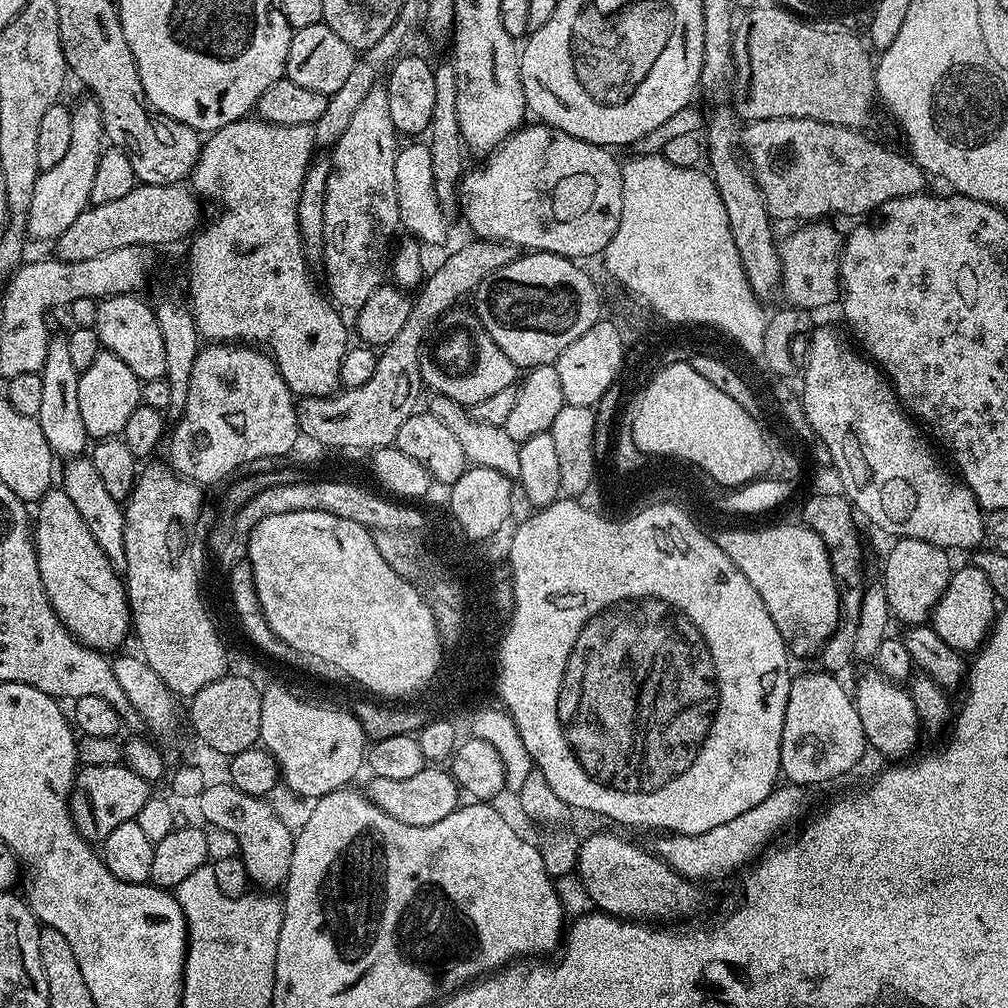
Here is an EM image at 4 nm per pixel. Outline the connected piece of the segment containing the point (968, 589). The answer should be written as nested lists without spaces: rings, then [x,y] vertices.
[[[974,566],[967,567],[957,567],[953,571],[950,582],[930,617],[930,627],[938,634],[938,638],[942,638],[946,646],[961,654],[975,653],[983,645],[998,615],[998,597],[990,586],[990,578],[986,578],[986,574]]]

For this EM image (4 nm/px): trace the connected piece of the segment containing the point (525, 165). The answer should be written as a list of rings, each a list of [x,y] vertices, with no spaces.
[[[532,122],[521,126],[517,132],[512,133],[495,152],[487,157],[488,164],[467,173],[460,181],[458,189],[458,204],[464,207],[464,220],[472,227],[471,235],[482,240],[502,240],[506,244],[514,244],[520,250],[535,250],[537,252],[553,252],[559,256],[566,256],[569,260],[583,261],[583,256],[599,257],[604,248],[614,238],[618,230],[618,222],[622,222],[622,168],[611,156],[607,147],[591,144],[585,140],[574,138],[557,128],[550,128],[543,122]]]

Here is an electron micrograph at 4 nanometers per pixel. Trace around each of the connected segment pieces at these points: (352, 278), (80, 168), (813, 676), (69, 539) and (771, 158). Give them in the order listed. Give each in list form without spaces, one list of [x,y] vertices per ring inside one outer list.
[[[375,86],[366,94],[366,98],[362,98],[362,104],[354,112],[345,133],[330,152],[332,173],[326,182],[322,265],[324,264],[324,272],[328,275],[328,288],[333,296],[331,299],[341,309],[359,310],[380,285],[385,283],[390,272],[390,253],[394,248],[392,235],[402,228],[398,210],[398,190],[394,190],[394,162],[398,151],[396,139],[398,133],[394,126],[394,118],[390,118],[387,87]]]
[[[91,98],[80,100],[72,108],[70,122],[70,147],[66,158],[58,166],[43,169],[34,182],[34,194],[28,207],[27,235],[33,240],[55,241],[71,223],[89,207],[94,186],[94,173],[98,171],[98,160],[106,147],[102,110]]]
[[[815,671],[795,675],[792,679],[779,750],[781,775],[789,783],[806,788],[848,773],[868,750],[865,731],[851,693],[846,692],[835,675]]]
[[[63,487],[49,488],[35,508],[36,557],[50,606],[68,627],[69,634],[84,647],[105,654],[115,653],[120,650],[115,648],[123,646],[133,627],[128,590],[121,573],[110,562],[102,546],[94,542],[94,534],[90,534],[86,522],[82,522],[82,514],[78,514]]]
[[[774,118],[773,120],[753,120],[743,129],[742,148],[746,153],[747,163],[750,165],[752,175],[756,178],[756,184],[760,187],[760,192],[764,196],[764,201],[768,207],[768,215],[773,221],[796,220],[792,222],[816,222],[821,218],[828,218],[831,212],[841,212],[844,216],[860,216],[863,212],[872,212],[876,207],[887,205],[890,200],[897,200],[903,196],[918,196],[925,191],[924,180],[926,173],[911,155],[900,152],[891,152],[888,148],[883,148],[880,144],[875,144],[872,140],[864,137],[863,131],[855,128],[839,128],[837,124],[827,124],[817,120],[807,120],[807,118]]]

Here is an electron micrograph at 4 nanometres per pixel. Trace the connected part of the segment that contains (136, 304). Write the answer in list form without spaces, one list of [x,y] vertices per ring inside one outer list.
[[[140,294],[104,296],[99,301],[100,309],[98,310],[95,330],[100,336],[101,345],[107,351],[113,352],[118,358],[122,358],[122,362],[126,362],[126,366],[130,366],[130,370],[134,370],[134,374],[141,382],[145,380],[162,380],[168,375],[166,345],[162,342],[162,330],[158,328],[155,307],[151,303],[148,305],[142,297],[143,295]]]

